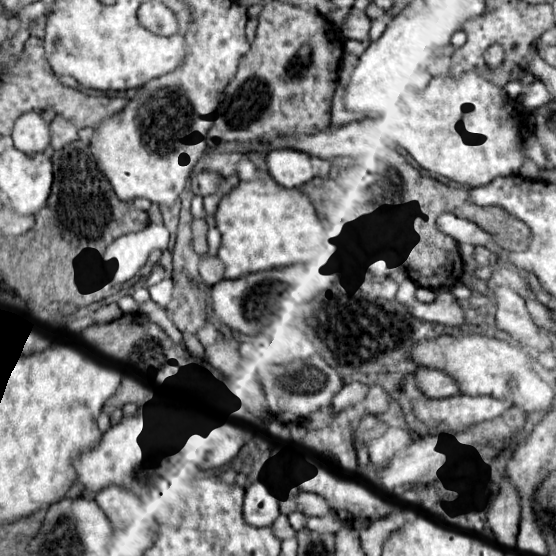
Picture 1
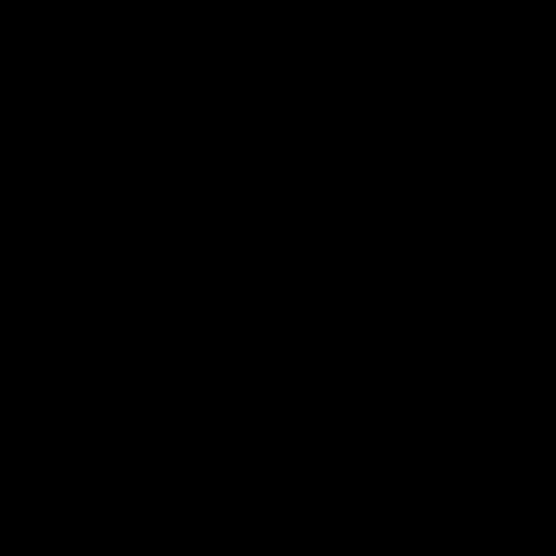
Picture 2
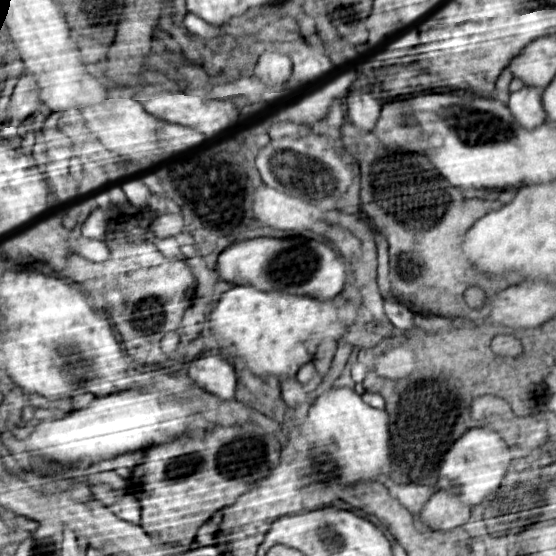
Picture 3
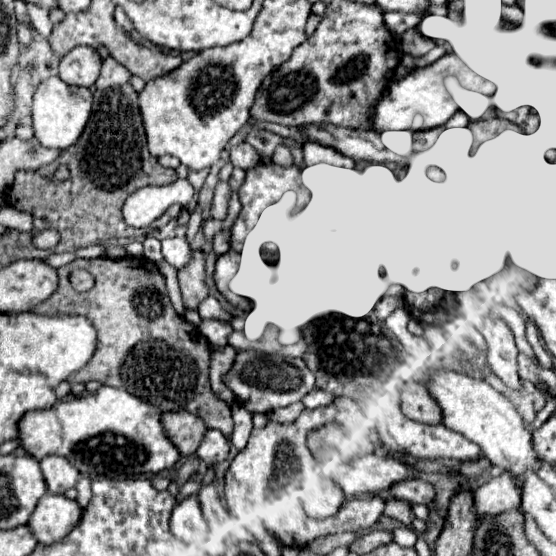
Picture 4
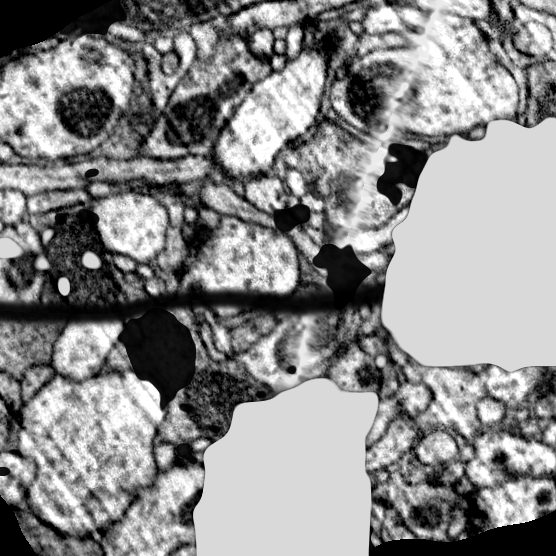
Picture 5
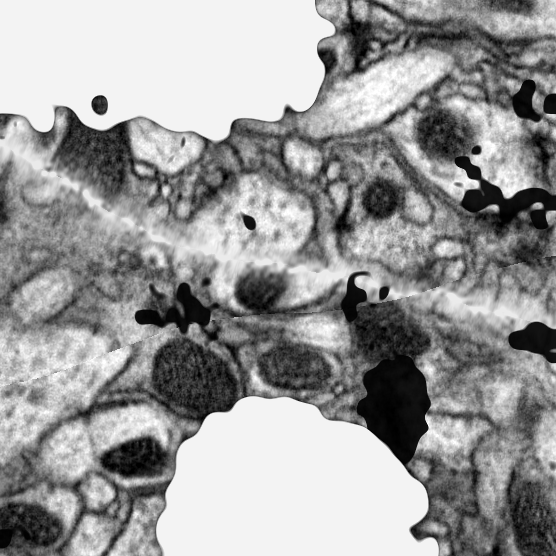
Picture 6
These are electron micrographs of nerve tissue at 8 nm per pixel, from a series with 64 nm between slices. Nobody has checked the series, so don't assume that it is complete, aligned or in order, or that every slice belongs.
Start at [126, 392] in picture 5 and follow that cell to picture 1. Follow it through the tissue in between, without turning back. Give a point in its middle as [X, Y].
[34, 419]

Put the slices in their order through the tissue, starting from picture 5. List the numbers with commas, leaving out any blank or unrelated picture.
5, 6, 3, 4, 1

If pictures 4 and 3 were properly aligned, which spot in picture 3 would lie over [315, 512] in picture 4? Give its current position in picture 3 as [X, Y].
[279, 61]

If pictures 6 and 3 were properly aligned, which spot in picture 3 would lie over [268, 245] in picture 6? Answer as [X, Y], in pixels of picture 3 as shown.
[268, 298]

